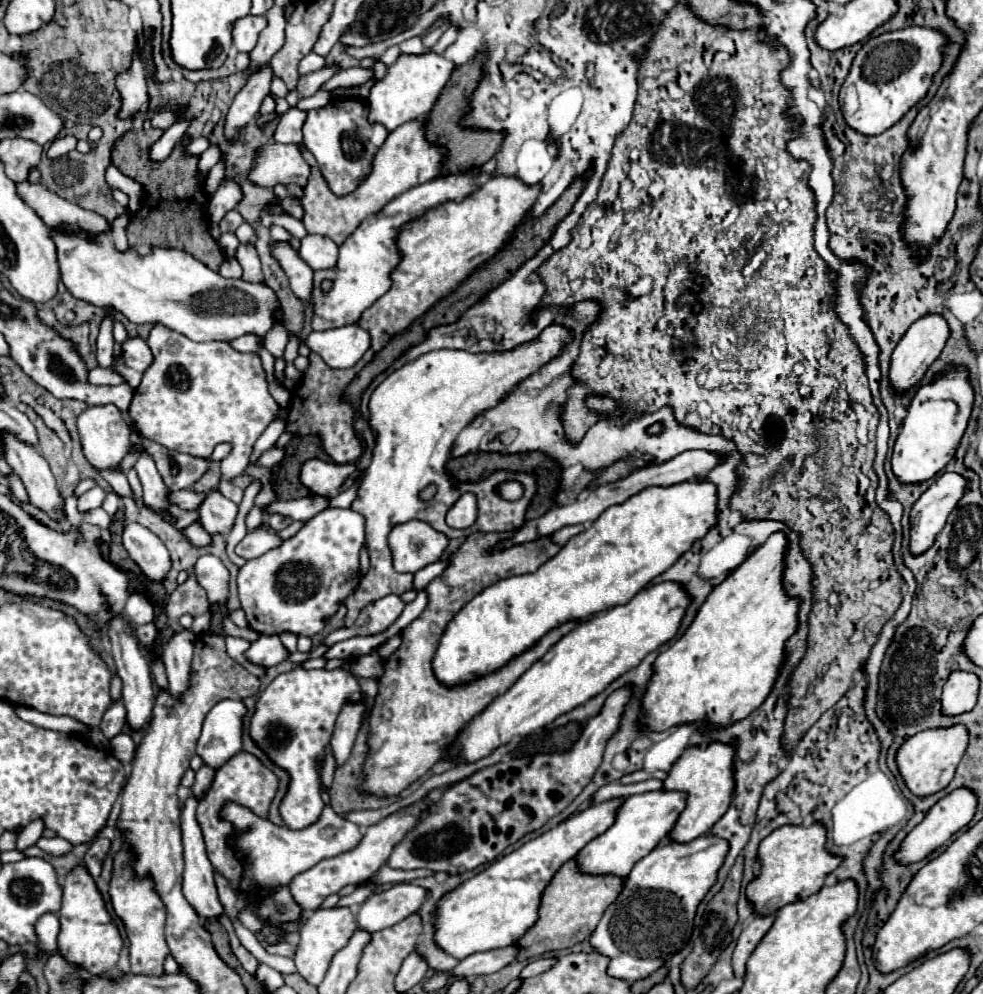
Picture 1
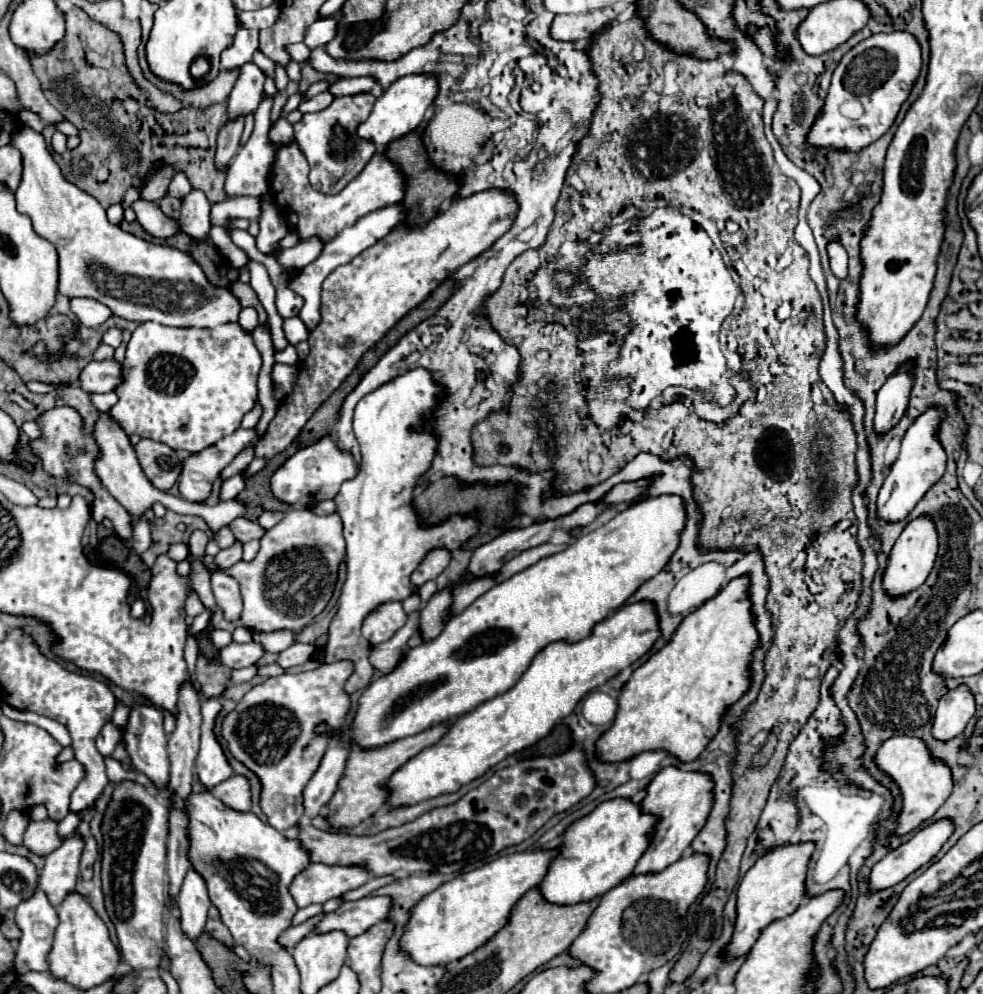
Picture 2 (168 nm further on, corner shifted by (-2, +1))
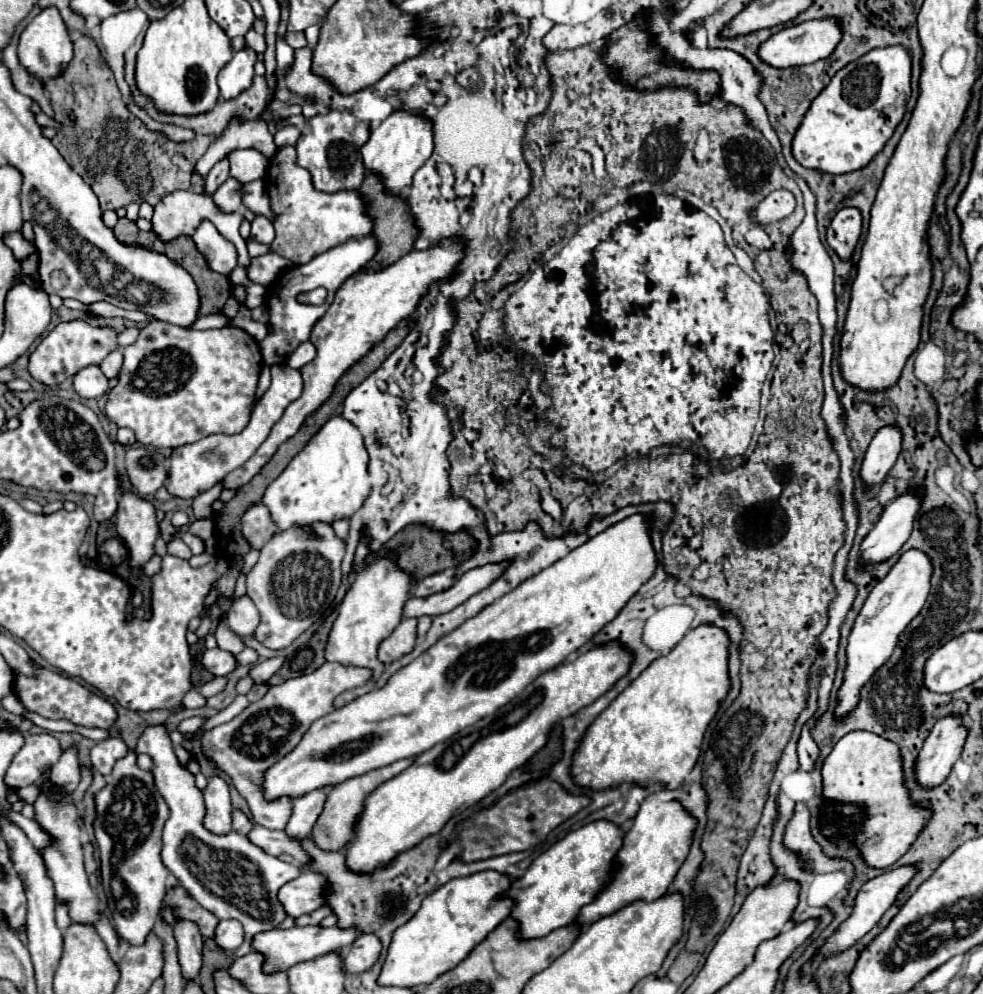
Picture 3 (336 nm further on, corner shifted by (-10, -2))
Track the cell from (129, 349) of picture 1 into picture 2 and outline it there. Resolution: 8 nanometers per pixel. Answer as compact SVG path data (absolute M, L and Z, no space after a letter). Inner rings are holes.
M115 358L93 360L79 376L79 386L85 392L113 392L123 382L123 364Z

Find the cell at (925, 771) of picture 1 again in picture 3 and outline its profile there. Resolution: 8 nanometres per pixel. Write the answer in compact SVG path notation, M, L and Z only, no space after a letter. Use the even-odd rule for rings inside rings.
M851 731L837 741L833 751L823 761L821 769L823 777L823 807L819 811L819 833L827 839L837 841L839 837L847 837L857 851L861 853L867 867L873 869L887 869L891 867L909 847L911 841L923 829L927 817L927 809L917 807L903 785L903 771L901 771L901 753L899 747L869 731ZM831 803L853 803L863 813L861 821L851 829L843 831L837 827L839 813L827 811Z

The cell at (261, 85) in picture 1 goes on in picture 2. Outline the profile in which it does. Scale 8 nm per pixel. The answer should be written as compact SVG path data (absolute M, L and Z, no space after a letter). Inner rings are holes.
M237 116L223 122L217 136L217 154L215 154L215 162L219 168L229 166L231 158L237 154L239 140L243 134L243 124L245 124L245 116Z

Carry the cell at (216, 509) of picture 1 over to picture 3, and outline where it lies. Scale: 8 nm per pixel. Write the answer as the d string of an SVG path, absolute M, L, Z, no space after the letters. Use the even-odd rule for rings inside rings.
M275 365L275 369L271 369L269 389L253 403L251 419L241 433L207 435L195 443L187 443L187 445L173 449L169 457L169 469L167 469L167 483L165 483L167 491L173 497L181 497L181 499L193 499L209 491L227 473L243 465L243 461L247 461L247 457L255 453L255 449L263 443L263 437L267 437L267 429L271 429L275 421L279 421L279 417L283 415L283 409L287 409L287 405L295 401L295 397L299 397L301 391L303 391L303 381L299 381L299 371L291 369L289 365Z

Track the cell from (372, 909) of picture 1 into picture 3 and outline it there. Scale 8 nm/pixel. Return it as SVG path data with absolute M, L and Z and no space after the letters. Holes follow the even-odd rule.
M291 927L291 929L269 929L263 933L257 933L251 939L251 949L259 955L263 955L263 973L271 975L277 971L287 971L289 967L301 963L301 961L309 961L315 959L319 955L343 949L347 945L351 945L351 941L355 941L357 937L357 929L339 929L339 927Z

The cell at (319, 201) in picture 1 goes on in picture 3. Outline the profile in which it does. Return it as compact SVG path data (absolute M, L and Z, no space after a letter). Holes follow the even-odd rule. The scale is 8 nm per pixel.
M281 147L271 159L265 175L265 191L275 213L275 239L269 247L273 253L287 257L295 265L305 265L313 257L349 239L365 239L373 229L371 217L365 215L365 203L359 193L337 191L335 195L329 195L315 191L307 169L297 165L293 147Z

